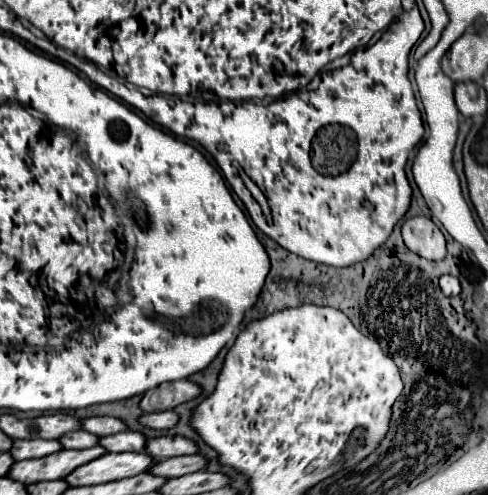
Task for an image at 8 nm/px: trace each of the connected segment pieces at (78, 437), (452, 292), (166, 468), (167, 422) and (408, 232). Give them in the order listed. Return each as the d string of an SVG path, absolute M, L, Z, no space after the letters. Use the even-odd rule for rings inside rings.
M77 431L77 433L69 433L69 437L61 437L61 445L65 449L89 449L99 445L99 441L101 437L89 431Z
M443 275L443 277L439 279L439 287L441 287L441 291L443 291L447 297L455 297L455 295L461 293L461 283L459 283L459 279L453 277L453 275Z
M199 453L195 455L181 455L181 457L171 457L171 459L163 459L161 463L157 463L149 473L153 475L161 475L161 477L181 477L187 473L195 473L207 467L207 459Z
M163 411L163 413L147 413L141 419L143 425L151 429L171 429L179 423L179 415L175 411Z
M411 217L401 227L405 245L419 257L441 261L447 257L447 241L439 227L427 217Z

